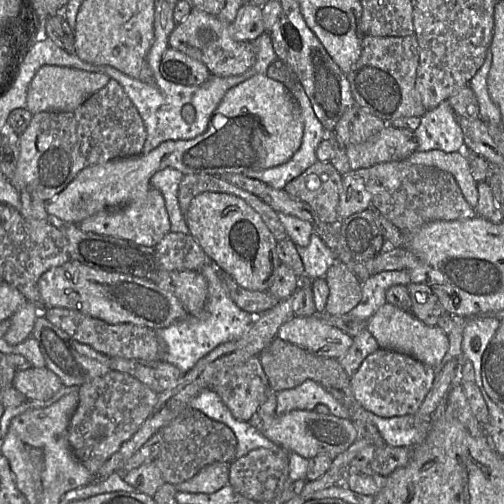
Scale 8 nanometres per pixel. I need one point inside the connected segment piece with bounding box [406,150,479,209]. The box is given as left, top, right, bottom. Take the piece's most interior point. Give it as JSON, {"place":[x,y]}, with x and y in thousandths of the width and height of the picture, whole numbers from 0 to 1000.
{"place":[907,325]}

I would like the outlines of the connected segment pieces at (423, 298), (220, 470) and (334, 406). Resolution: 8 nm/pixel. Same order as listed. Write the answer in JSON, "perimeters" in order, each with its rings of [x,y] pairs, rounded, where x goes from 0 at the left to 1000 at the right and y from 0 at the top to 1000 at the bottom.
{"perimeters":[[[[817,560],[808,573],[817,597],[813,619],[845,645],[867,645],[871,631],[887,619],[859,575],[843,563]]],[[[423,919],[379,950],[347,962],[353,976],[371,978],[427,978],[454,958],[456,919]]],[[[607,754],[585,770],[548,780],[548,823],[562,823],[581,813],[617,815],[631,804],[645,804],[655,821],[696,831],[694,815],[639,764],[621,754]]]]}

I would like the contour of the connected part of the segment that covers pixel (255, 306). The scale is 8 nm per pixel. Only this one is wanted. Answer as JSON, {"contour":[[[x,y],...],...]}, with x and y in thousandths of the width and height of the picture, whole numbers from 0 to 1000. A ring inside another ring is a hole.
{"contour":[[[437,542],[438,560],[458,595],[482,617],[514,625],[552,603],[554,595],[532,577],[496,577],[468,562],[448,542]]]}

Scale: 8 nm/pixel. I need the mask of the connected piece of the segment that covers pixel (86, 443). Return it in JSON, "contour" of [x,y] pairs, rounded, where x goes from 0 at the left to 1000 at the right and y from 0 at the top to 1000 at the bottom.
{"contour":[[[216,736],[159,766],[157,798],[135,851],[147,905],[188,942],[284,843],[313,796],[313,782],[254,740]]]}

